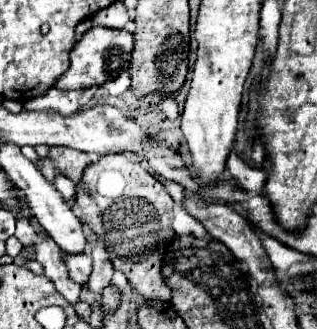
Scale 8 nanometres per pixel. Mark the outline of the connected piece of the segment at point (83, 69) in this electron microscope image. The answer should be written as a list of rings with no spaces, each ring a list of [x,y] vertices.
[[[91,27],[73,47],[71,51],[71,67],[59,77],[55,87],[59,89],[87,89],[95,85],[103,85],[107,79],[115,79],[131,59],[133,35],[123,29],[107,29],[107,27]]]

